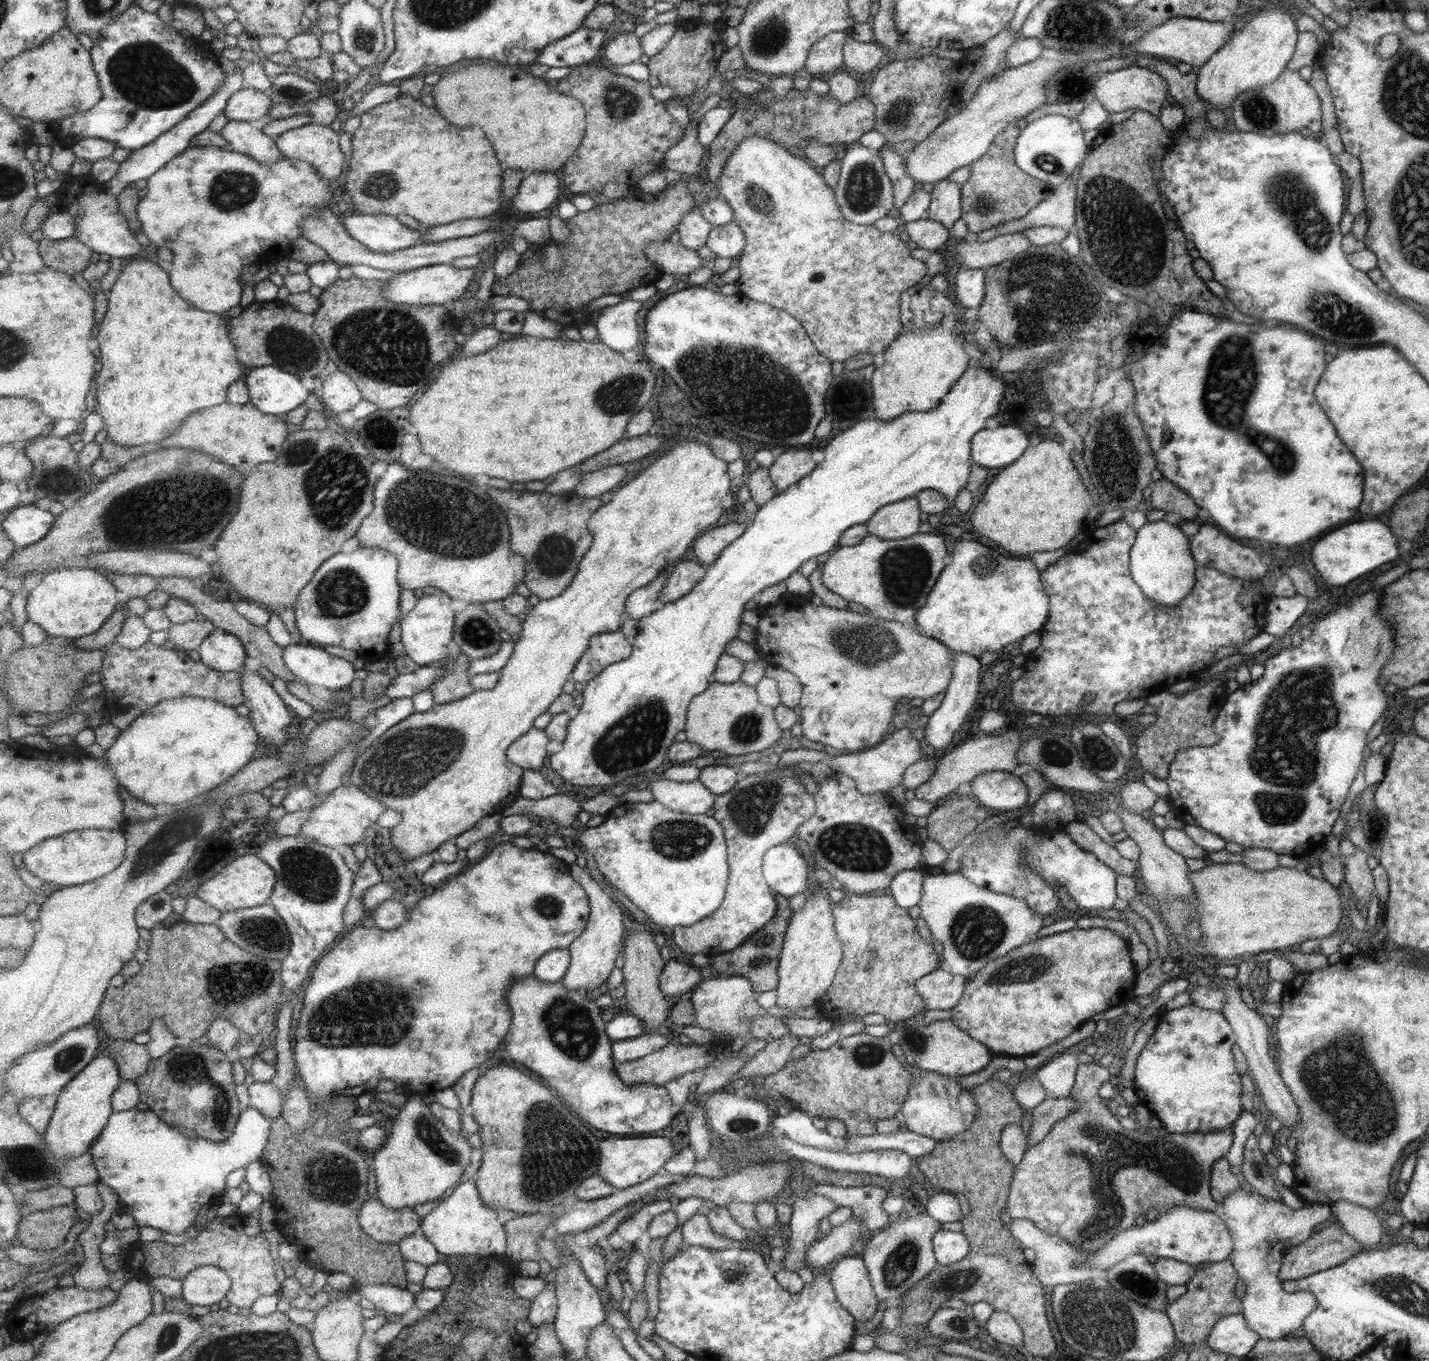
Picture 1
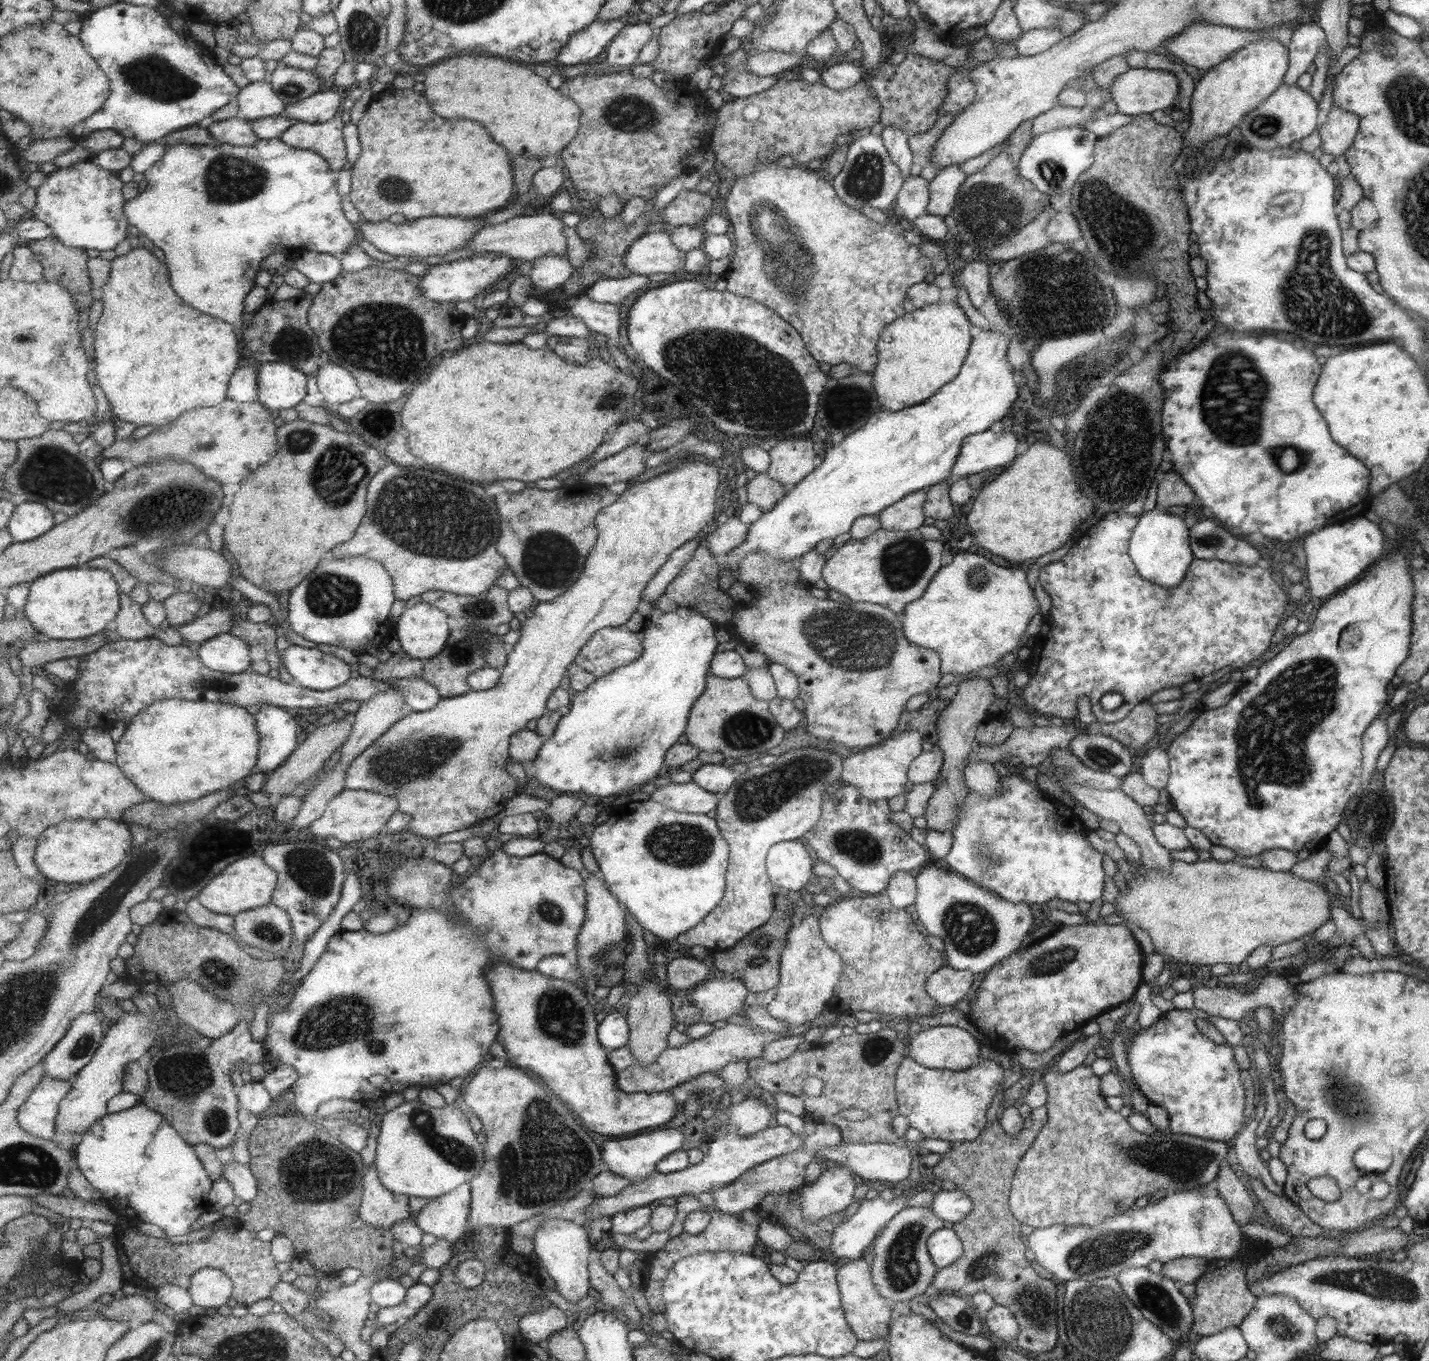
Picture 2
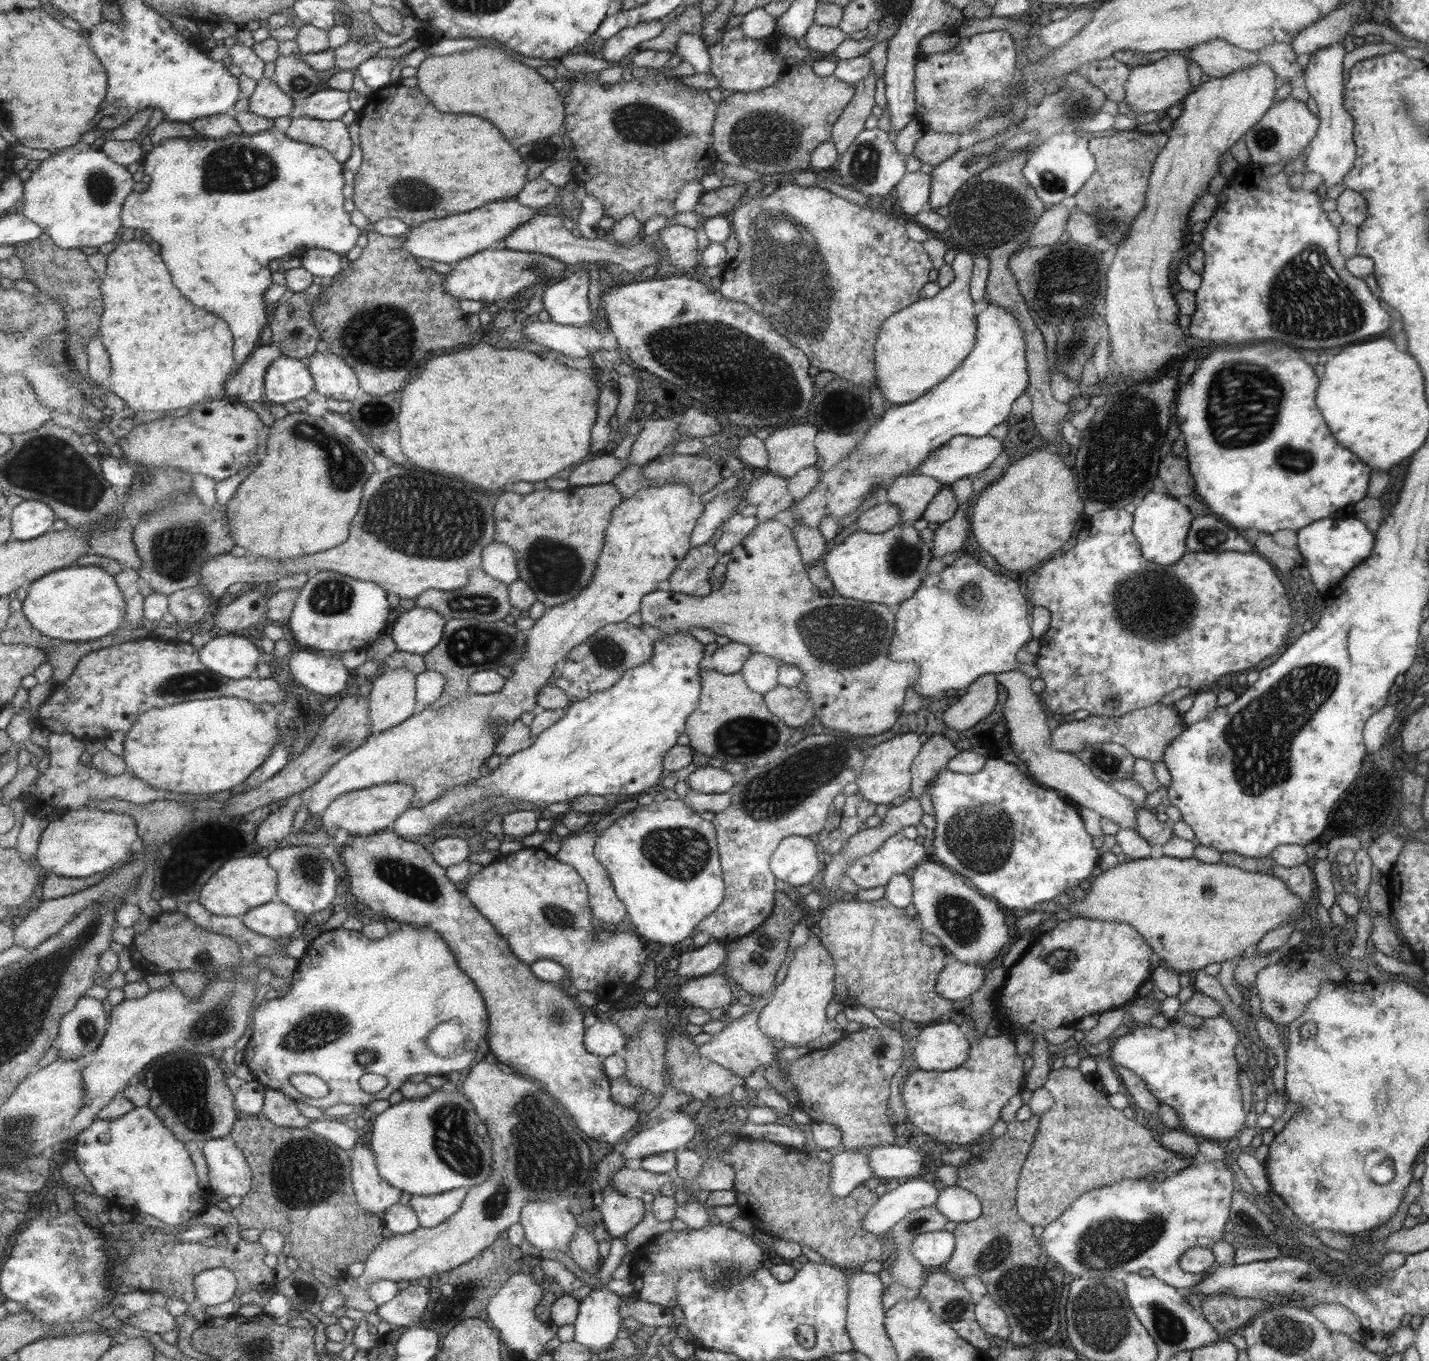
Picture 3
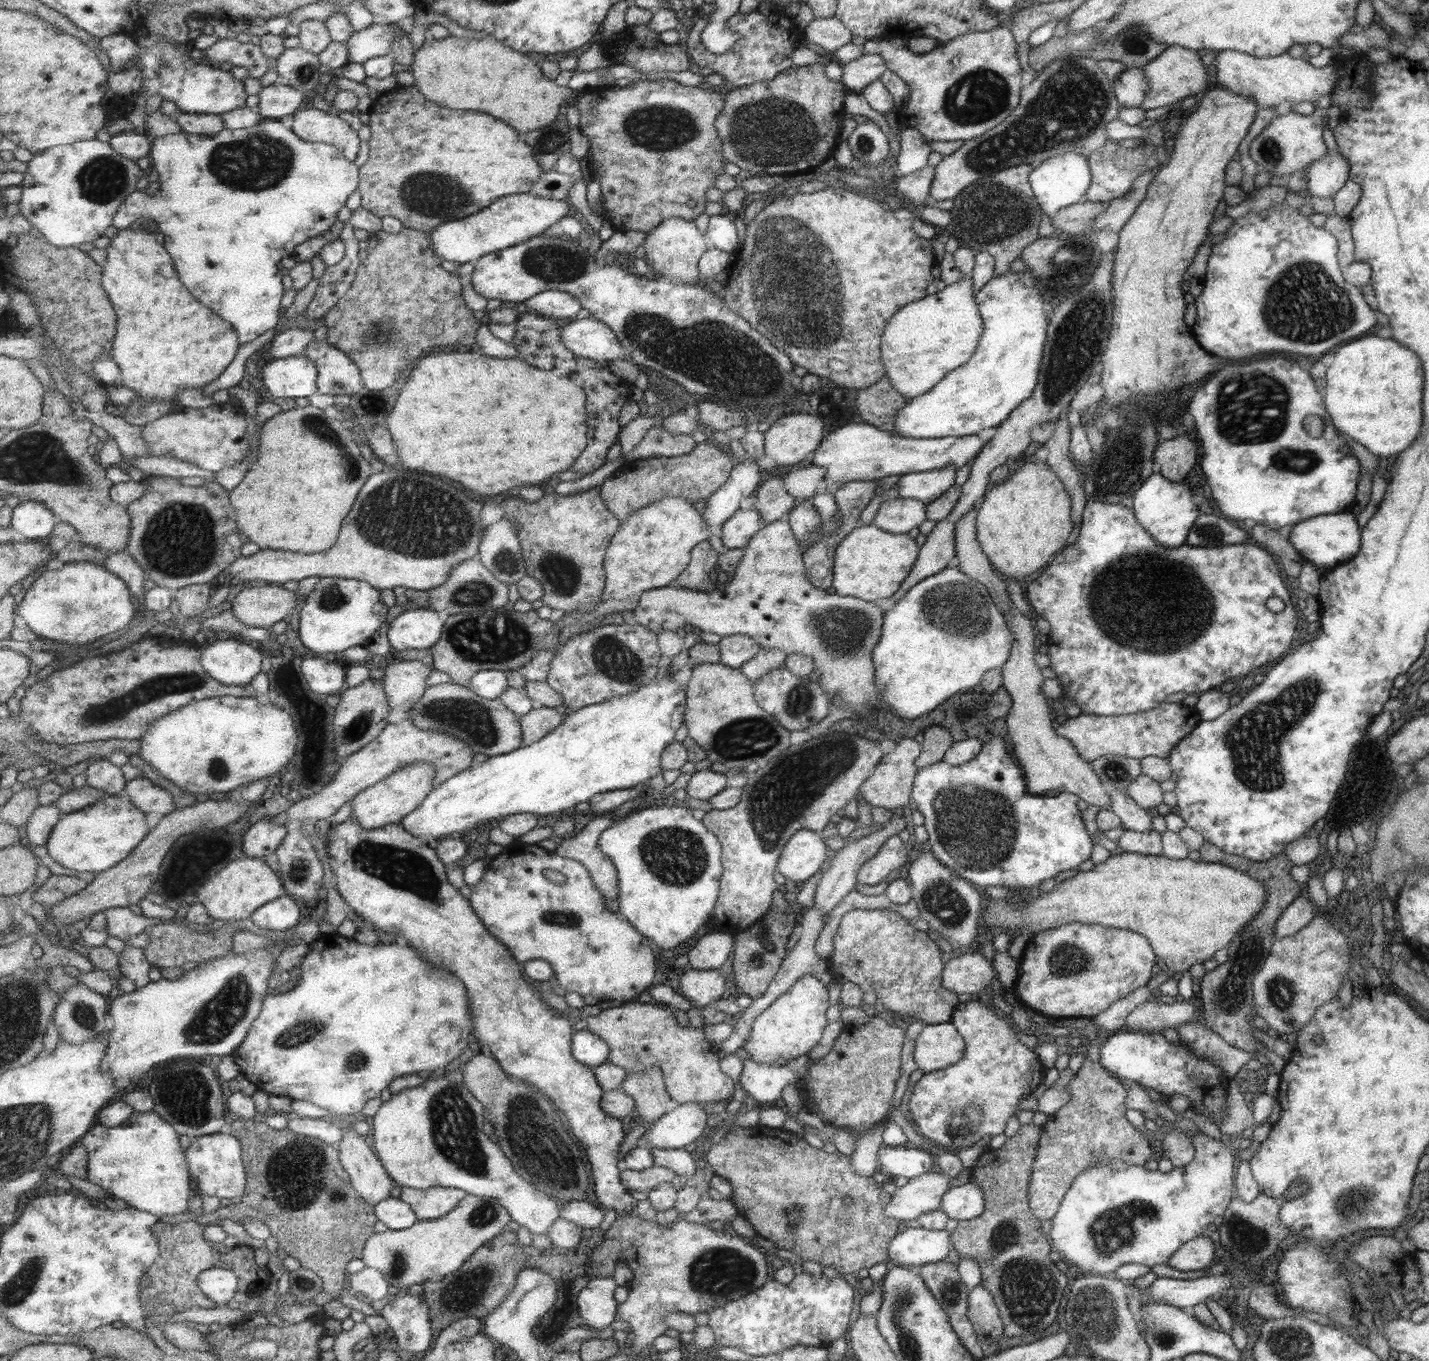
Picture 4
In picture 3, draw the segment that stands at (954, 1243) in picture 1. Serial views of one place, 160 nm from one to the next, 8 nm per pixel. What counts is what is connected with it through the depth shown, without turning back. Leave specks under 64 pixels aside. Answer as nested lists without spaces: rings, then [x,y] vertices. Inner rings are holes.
[[[945,1229],[935,1232],[924,1232],[912,1238],[908,1246],[910,1255],[925,1269],[938,1270],[950,1259],[954,1252],[953,1232]]]

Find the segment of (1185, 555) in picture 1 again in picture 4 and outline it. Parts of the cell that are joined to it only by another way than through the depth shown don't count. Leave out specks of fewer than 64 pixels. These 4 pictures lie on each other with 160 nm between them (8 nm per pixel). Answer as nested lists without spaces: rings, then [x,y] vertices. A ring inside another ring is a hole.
[[[1155,472],[1138,488],[1134,496],[1134,515],[1142,528],[1150,533],[1155,544],[1163,548],[1179,548],[1186,543],[1193,520],[1200,515],[1197,506],[1191,502],[1191,492],[1183,481],[1170,481]]]

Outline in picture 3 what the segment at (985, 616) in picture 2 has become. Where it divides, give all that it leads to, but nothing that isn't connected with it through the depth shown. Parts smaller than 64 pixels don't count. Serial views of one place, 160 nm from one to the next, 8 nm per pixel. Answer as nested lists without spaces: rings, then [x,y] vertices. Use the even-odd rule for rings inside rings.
[[[964,554],[952,565],[945,567],[940,574],[923,578],[917,589],[910,599],[893,609],[895,628],[889,644],[889,659],[919,665],[919,678],[911,683],[911,688],[919,696],[937,698],[954,690],[967,688],[981,676],[1012,670],[1019,670],[1031,679],[1039,677],[1035,665],[1015,662],[1017,650],[1027,640],[1031,640],[1025,598],[1021,596],[1015,582],[1005,578],[1005,575],[993,574]]]

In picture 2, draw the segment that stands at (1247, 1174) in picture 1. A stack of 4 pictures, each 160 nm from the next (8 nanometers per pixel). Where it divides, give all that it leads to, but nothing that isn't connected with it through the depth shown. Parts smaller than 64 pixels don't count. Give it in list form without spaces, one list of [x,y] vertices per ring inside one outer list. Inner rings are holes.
[[[1248,1175],[1244,1177],[1249,1179],[1248,1187],[1257,1196],[1269,1220],[1274,1221],[1280,1227],[1279,1231],[1291,1237],[1308,1236],[1309,1238],[1315,1238],[1323,1232],[1320,1226],[1313,1224],[1297,1206],[1284,1196],[1280,1197],[1269,1192],[1256,1178],[1250,1178]]]

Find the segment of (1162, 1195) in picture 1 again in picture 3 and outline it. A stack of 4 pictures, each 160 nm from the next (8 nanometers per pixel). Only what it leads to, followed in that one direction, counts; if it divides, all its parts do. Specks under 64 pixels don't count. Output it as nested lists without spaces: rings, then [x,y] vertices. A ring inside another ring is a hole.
[[[1063,1066],[1043,1083],[1054,1103],[1039,1117],[1038,1131],[1018,1176],[1015,1202],[1016,1214],[1032,1227],[1045,1227],[1059,1218],[1082,1192],[1121,1179],[1143,1179],[1147,1174],[1167,1176],[1193,1164],[1194,1158],[1183,1159],[1163,1149],[1143,1126],[1113,1110],[1093,1075]]]

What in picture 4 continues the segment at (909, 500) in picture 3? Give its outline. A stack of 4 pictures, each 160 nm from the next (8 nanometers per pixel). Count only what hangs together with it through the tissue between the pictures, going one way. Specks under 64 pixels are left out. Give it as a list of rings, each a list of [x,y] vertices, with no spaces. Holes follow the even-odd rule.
[[[947,465],[932,468],[929,471],[910,472],[906,475],[900,475],[896,483],[898,496],[915,499],[927,505],[955,485],[954,471],[953,465]]]

